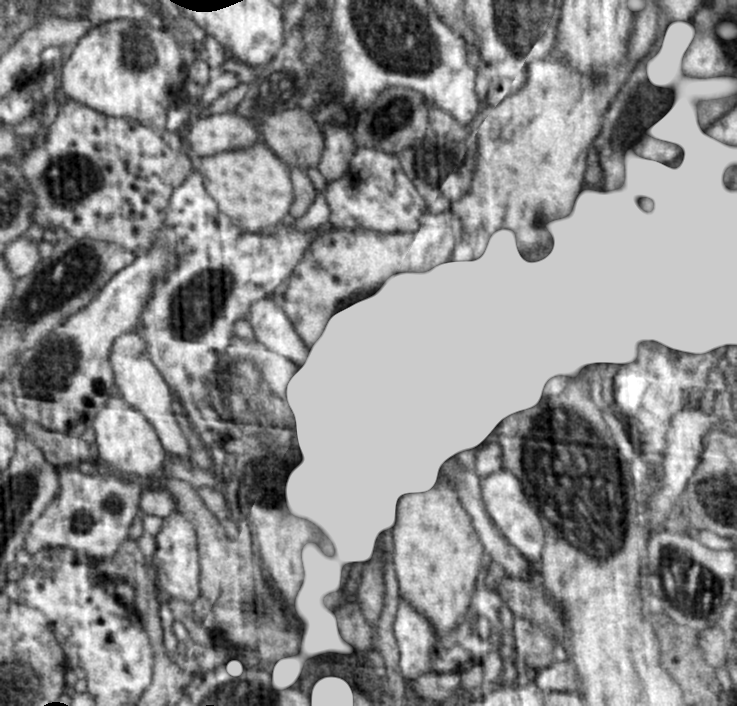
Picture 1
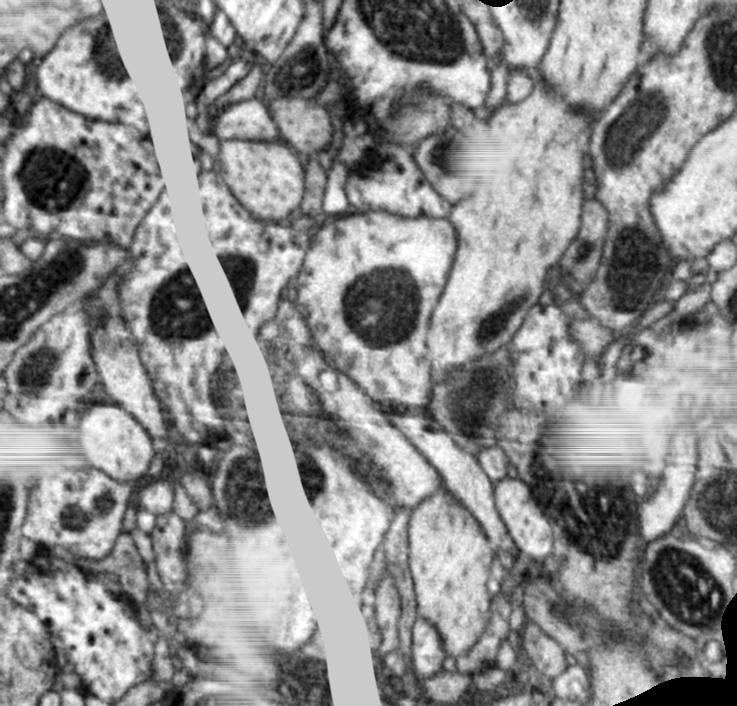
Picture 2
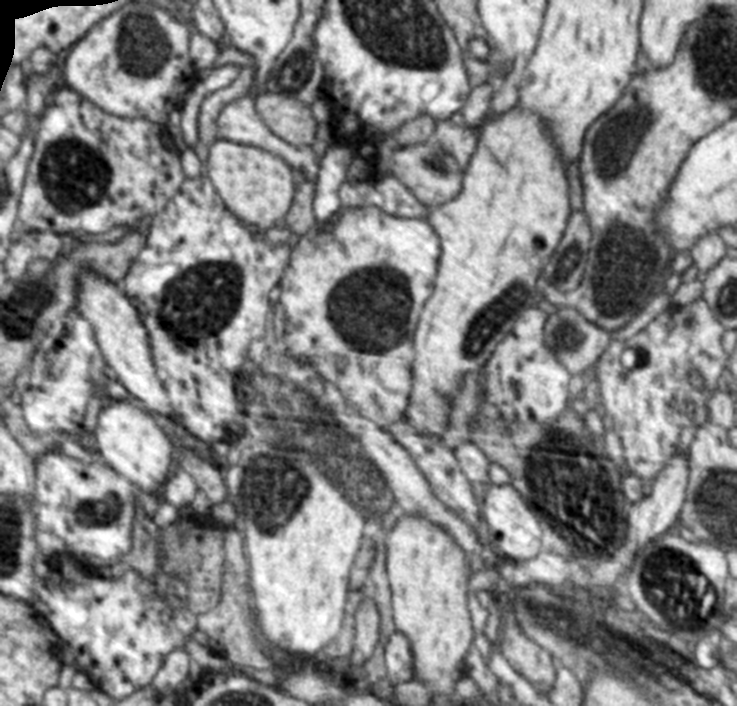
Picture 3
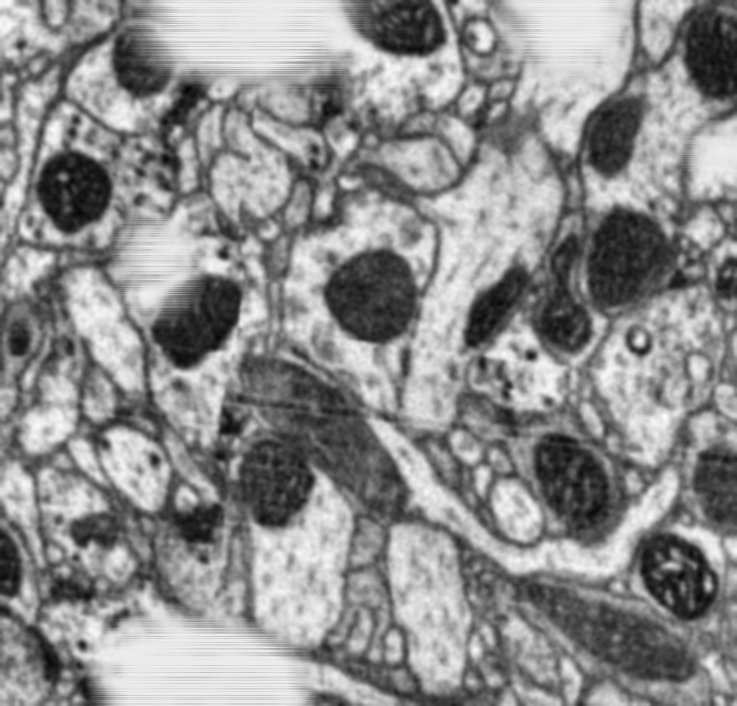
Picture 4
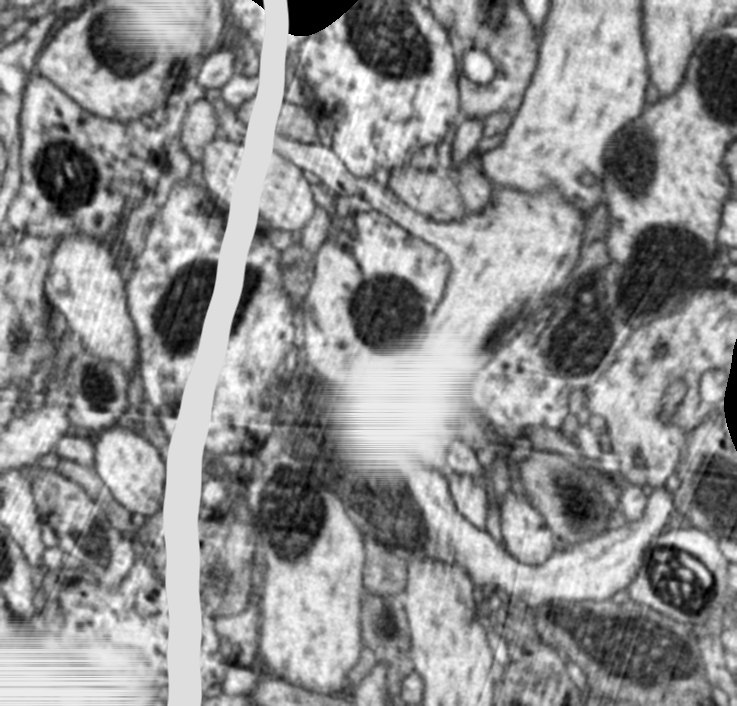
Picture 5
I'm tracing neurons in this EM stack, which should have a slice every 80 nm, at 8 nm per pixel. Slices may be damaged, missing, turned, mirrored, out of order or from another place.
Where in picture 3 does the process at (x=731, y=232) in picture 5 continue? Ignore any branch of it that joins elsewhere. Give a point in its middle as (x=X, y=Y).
(x=711, y=249)

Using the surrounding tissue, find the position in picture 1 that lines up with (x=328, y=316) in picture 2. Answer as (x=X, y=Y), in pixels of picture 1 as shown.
(x=311, y=329)

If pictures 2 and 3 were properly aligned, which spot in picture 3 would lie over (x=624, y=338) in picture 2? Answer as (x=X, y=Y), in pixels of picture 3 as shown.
(x=614, y=341)

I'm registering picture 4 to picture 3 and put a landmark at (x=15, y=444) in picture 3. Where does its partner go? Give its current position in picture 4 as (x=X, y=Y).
(x=14, y=457)

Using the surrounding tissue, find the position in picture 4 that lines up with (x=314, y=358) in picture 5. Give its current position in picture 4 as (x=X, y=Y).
(x=294, y=346)

